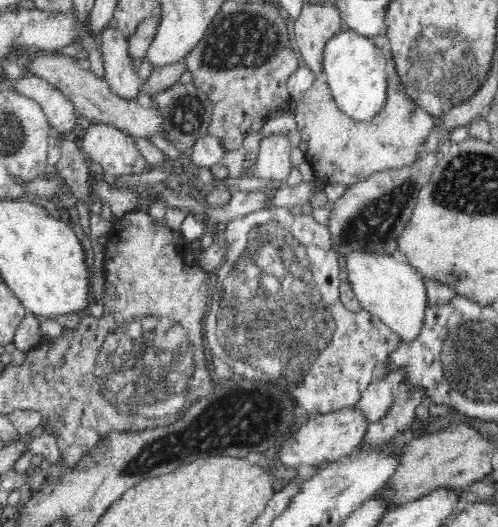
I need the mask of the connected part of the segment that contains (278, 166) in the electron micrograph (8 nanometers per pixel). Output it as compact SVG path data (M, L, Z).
M288 132L270 134L260 142L258 158L254 164L254 174L267 180L286 181L291 170L290 144Z

